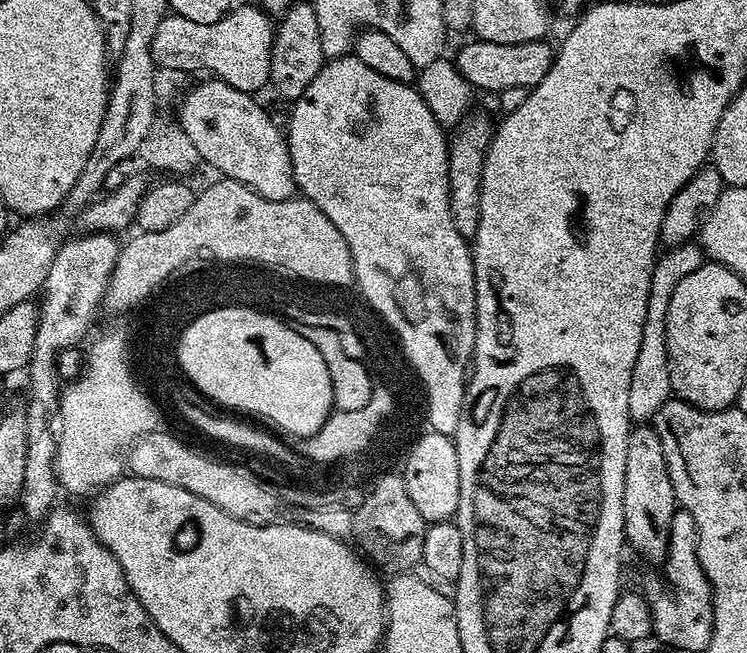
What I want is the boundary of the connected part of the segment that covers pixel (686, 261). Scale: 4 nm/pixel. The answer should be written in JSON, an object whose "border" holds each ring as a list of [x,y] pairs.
{"border":[[[699,243],[681,244],[657,255],[650,282],[650,298],[646,306],[646,326],[642,326],[642,346],[638,346],[638,358],[634,358],[634,374],[630,374],[630,417],[636,422],[651,421],[653,414],[673,395],[670,386],[670,366],[666,346],[666,310],[670,310],[670,298],[674,298],[674,286],[696,268],[696,251]]]}

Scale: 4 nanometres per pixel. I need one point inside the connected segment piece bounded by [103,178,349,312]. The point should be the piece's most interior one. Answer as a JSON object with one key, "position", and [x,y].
{"position":[228,218]}

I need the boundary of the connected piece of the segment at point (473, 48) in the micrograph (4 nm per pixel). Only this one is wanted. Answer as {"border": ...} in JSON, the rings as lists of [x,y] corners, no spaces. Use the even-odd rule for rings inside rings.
{"border":[[[473,39],[457,56],[454,56],[456,68],[461,72],[473,89],[498,94],[510,86],[522,86],[531,90],[550,70],[554,59],[553,45],[544,40],[522,42],[521,44],[495,44],[485,40]]]}

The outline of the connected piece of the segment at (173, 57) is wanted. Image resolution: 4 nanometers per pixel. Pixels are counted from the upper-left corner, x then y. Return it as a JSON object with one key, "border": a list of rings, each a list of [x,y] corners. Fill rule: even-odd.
{"border":[[[244,4],[233,7],[227,12],[218,22],[213,24],[199,24],[198,22],[190,22],[190,18],[182,18],[175,14],[169,14],[165,16],[162,22],[158,22],[158,30],[154,33],[154,42],[152,43],[152,58],[156,63],[157,69],[164,70],[169,68],[172,72],[204,72],[211,74],[213,77],[224,80],[230,86],[234,86],[234,90],[242,90],[243,92],[250,92],[253,94],[259,93],[259,88],[267,89],[270,84],[270,50],[272,49],[272,37],[274,35],[274,20],[273,17],[269,16],[263,8],[259,6],[253,6]]]}

